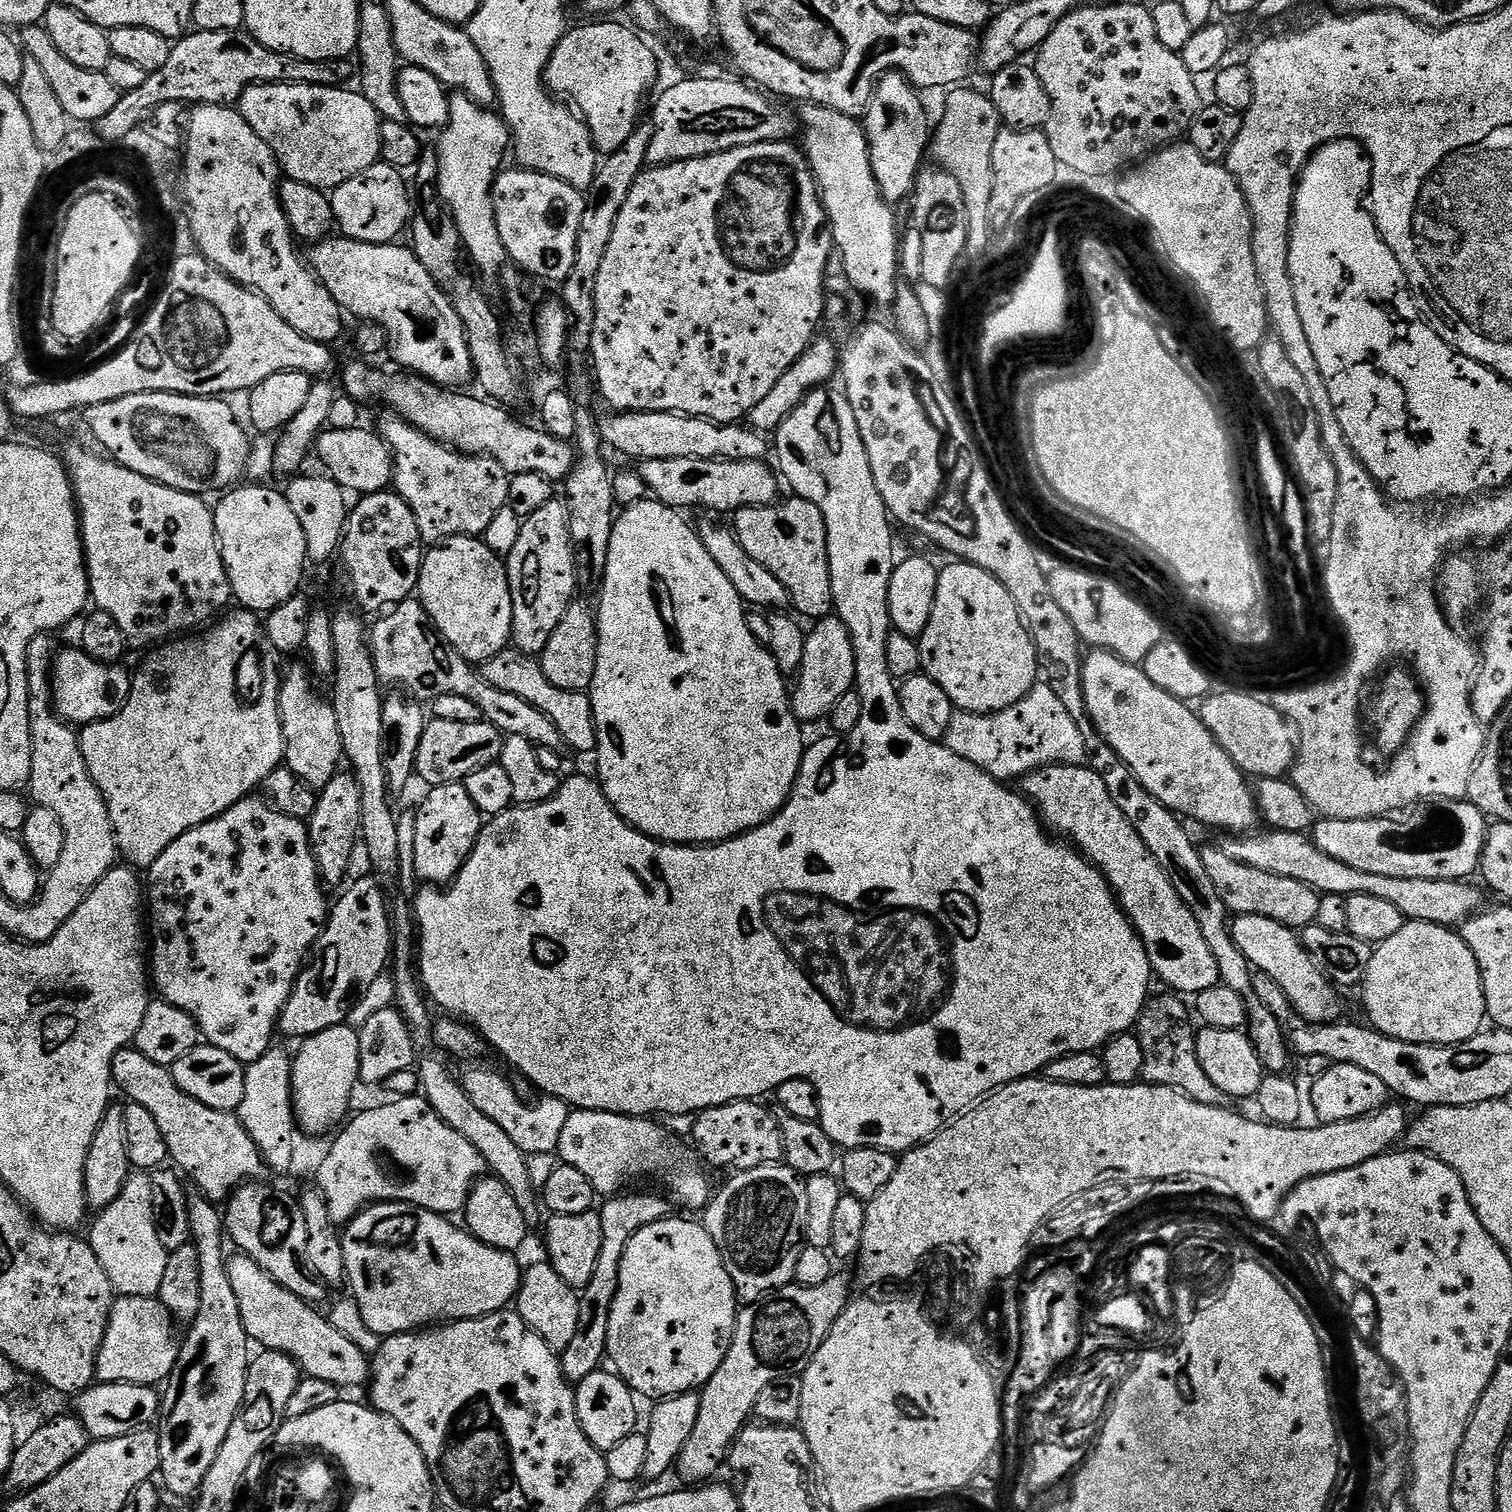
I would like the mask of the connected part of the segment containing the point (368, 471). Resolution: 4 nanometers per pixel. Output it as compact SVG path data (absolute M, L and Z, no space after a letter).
M364 426L350 430L328 428L320 433L314 445L315 455L320 455L324 463L323 470L331 479L343 488L345 493L356 492L360 496L369 496L383 492L392 482L392 452L375 431L367 432Z

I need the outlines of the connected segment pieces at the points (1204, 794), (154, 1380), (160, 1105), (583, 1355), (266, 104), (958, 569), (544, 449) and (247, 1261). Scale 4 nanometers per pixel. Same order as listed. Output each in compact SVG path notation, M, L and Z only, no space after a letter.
M1092 650L1083 657L1084 666L1084 701L1088 716L1096 731L1110 742L1110 746L1130 766L1130 770L1150 790L1158 802L1165 804L1168 809L1181 818L1189 821L1197 820L1200 824L1209 824L1212 828L1225 828L1228 834L1248 834L1257 827L1258 813L1256 797L1245 773L1222 750L1222 746L1214 738L1214 734L1203 722L1199 715L1192 712L1187 703L1171 696L1166 690L1154 686L1143 667L1128 664L1119 660L1112 652Z
M116 1296L112 1301L112 1313L102 1338L102 1346L98 1350L96 1380L102 1384L163 1385L171 1376L180 1353L181 1341L178 1332L176 1336L175 1326L173 1316L160 1304L159 1299L150 1296Z
M134 1046L120 1049L114 1058L112 1083L128 1095L131 1103L142 1106L154 1117L158 1130L162 1130L162 1138L166 1138L169 1161L173 1165L176 1163L175 1167L200 1187L197 1188L199 1195L213 1202L224 1202L241 1184L260 1182L267 1177L264 1175L269 1175L268 1165L254 1146L250 1134L246 1134L236 1112L210 1110L210 1106L202 1106L198 1098L190 1098L190 1094L174 1082L165 1065L150 1062L150 1058Z
M640 1192L637 1196L627 1194L613 1195L605 1199L604 1208L599 1209L602 1222L602 1250L598 1254L598 1266L594 1266L594 1275L590 1282L579 1293L578 1330L566 1350L559 1353L562 1374L570 1382L579 1382L582 1378L590 1378L605 1363L608 1351L608 1331L610 1330L610 1310L614 1306L614 1298L620 1281L620 1263L626 1250L626 1242L638 1230L650 1226L654 1222L665 1219L669 1215L668 1204L660 1196L647 1196Z
M255 84L242 93L238 101L238 110L246 122L270 146L276 155L276 163L280 165L283 175L294 182L306 182L306 186L314 186L321 190L331 190L342 186L354 174L362 174L370 166L380 160L380 126L381 118L378 110L366 102L359 90L348 86L327 88L326 86L310 86L309 84Z
M948 562L938 572L938 586L934 598L934 610L926 630L918 637L920 645L920 667L923 675L929 676L950 697L961 712L1001 712L1027 694L1037 683L1038 669L1034 642L1020 621L1014 598L986 570L973 564Z
M360 363L364 364L348 364L344 368L343 391L347 396L357 402L385 400L395 415L401 416L406 423L412 424L439 444L449 445L465 456L488 456L498 462L498 466L502 466L509 477L538 474L553 482L563 482L576 467L577 451L569 441L554 438L539 426L531 428L528 424L519 424L503 404L479 395L463 396L463 391L441 388L423 378L404 375L392 376L387 380L382 373L375 372L368 365L371 363Z
M236 1254L227 1261L230 1286L238 1297L238 1310L242 1310L242 1326L246 1326L249 1341L256 1340L261 1349L270 1352L284 1352L299 1366L304 1376L322 1378L322 1382L334 1382L341 1390L367 1385L370 1380L370 1360L346 1336L342 1330L335 1329L329 1317L320 1313L319 1307L290 1294L286 1286L274 1282L258 1262L249 1256Z

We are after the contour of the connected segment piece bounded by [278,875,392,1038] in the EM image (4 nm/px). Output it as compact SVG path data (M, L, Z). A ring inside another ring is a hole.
M368 876L354 881L352 885L349 883L343 889L345 892L331 905L324 933L316 939L280 1014L278 1028L281 1033L307 1038L345 1023L356 999L366 995L368 987L383 972L385 975L392 954L390 903L380 889L381 881Z

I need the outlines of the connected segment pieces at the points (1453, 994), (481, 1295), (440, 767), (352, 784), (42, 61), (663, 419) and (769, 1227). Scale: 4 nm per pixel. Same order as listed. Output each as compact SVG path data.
M1409 920L1402 930L1398 930L1398 934L1375 945L1370 966L1366 966L1363 988L1367 1023L1376 1031L1402 1042L1461 1044L1477 1036L1486 1024L1484 987L1478 962L1461 933L1452 928L1443 928L1440 924Z
M374 1204L359 1212L353 1220L349 1220L342 1232L344 1241L344 1253L346 1254L346 1277L347 1287L352 1287L351 1295L354 1297L358 1310L366 1326L381 1338L397 1336L400 1332L415 1332L425 1326L436 1326L441 1322L454 1320L473 1320L479 1316L489 1316L491 1312L503 1312L516 1299L516 1292L520 1289L520 1278L522 1275L522 1264L516 1261L517 1257L511 1252L503 1252L497 1248L491 1248L480 1240L473 1238L471 1232L463 1227L455 1228L447 1215L431 1212L425 1208L419 1208L413 1204Z
M435 718L424 725L422 742L418 742L415 775L425 780L425 785L437 788L443 784L459 784L474 770L497 763L502 754L505 735L487 722L446 722Z
M344 770L337 771L335 778L325 788L319 789L316 809L312 819L307 821L308 837L312 843L316 869L319 870L321 881L325 885L345 883L344 875L352 864L352 851L355 848L357 851L358 848L361 814L362 794L356 777Z
M32 24L29 28L21 28L18 32L18 39L21 48L27 55L42 66L46 78L50 81L50 86L54 89L54 95L62 102L62 107L66 110L69 121L88 120L99 118L110 114L114 106L118 106L121 93L109 82L104 72L94 70L82 70L82 66L74 66L74 62L69 62L67 58L50 42L50 34L40 24Z
M616 412L599 421L600 439L633 462L654 458L702 458L703 460L764 460L770 440L751 426L717 424L701 416L682 416L675 412Z
M783 1162L736 1172L733 1177L720 1193L717 1191L711 1197L702 1212L702 1223L710 1238L714 1238L714 1246L718 1246L718 1254L722 1254L726 1274L730 1274L734 1282L737 1301L747 1306L757 1304L763 1296L769 1296L772 1292L793 1283L794 1266L798 1266L798 1254L806 1244L804 1238L806 1190L805 1181Z

